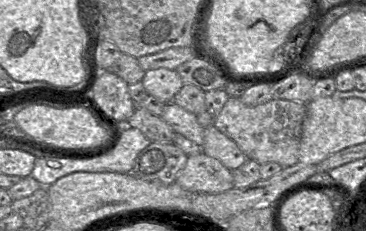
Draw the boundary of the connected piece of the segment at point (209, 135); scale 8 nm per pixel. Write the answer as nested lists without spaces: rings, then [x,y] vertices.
[[[213,124],[205,128],[202,152],[219,160],[230,170],[235,170],[248,161],[237,144]]]

